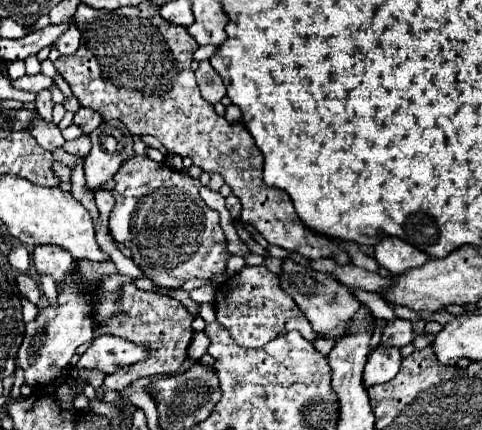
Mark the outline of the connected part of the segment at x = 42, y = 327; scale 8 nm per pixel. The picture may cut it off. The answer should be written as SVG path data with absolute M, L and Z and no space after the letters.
M78 261L76 273L72 273L66 285L58 289L58 307L42 309L32 323L26 323L24 343L20 345L20 367L24 371L24 385L42 387L44 383L50 383L50 379L56 379L56 375L62 375L62 371L70 367L76 347L94 337L94 323L90 317L92 307L88 305L90 297L84 293L84 289L94 289L102 281L102 277L110 273L116 273L112 261Z

